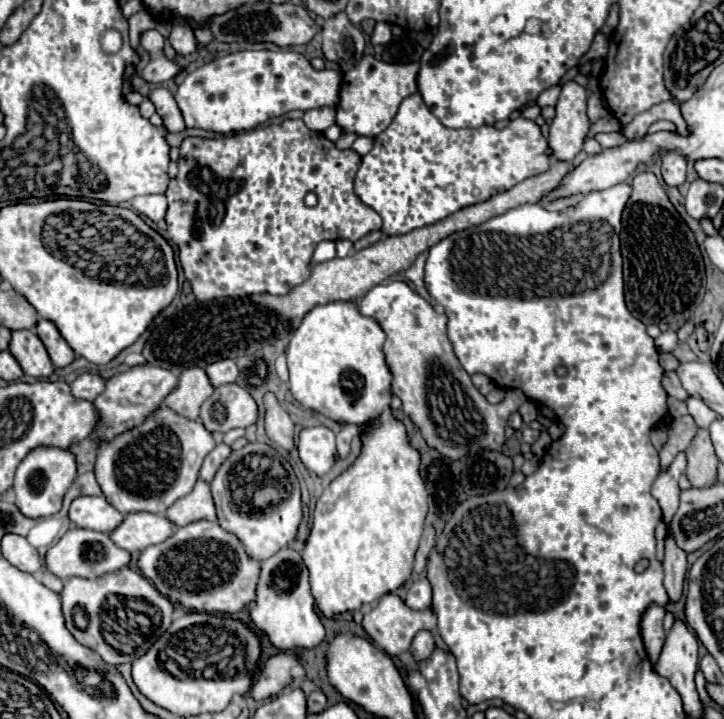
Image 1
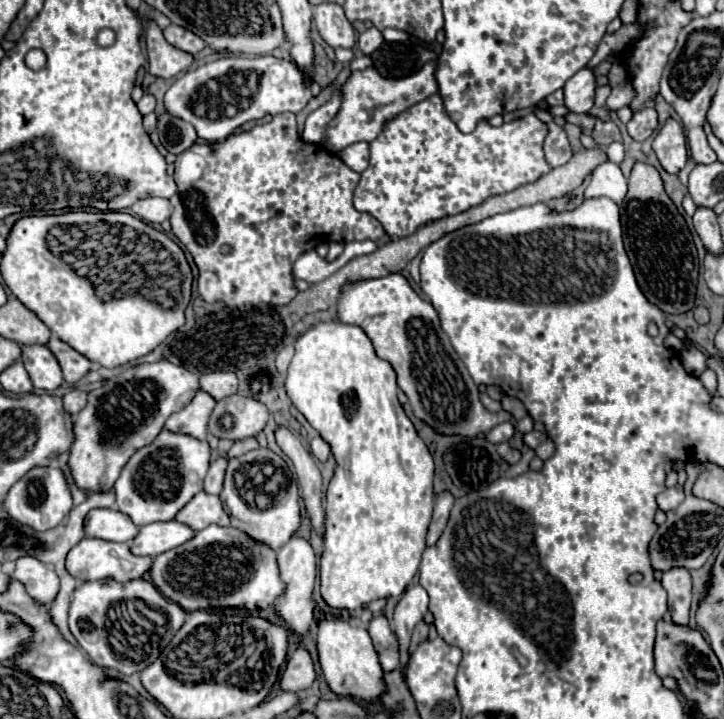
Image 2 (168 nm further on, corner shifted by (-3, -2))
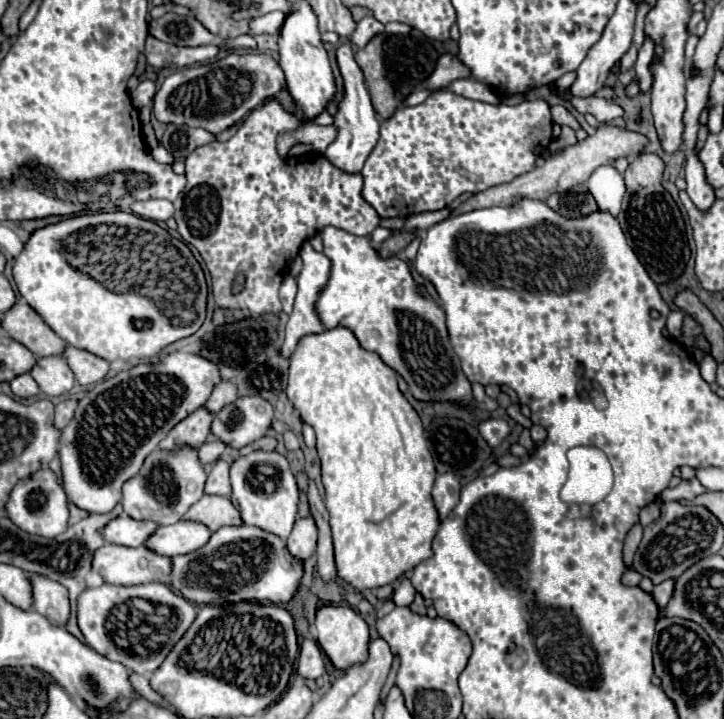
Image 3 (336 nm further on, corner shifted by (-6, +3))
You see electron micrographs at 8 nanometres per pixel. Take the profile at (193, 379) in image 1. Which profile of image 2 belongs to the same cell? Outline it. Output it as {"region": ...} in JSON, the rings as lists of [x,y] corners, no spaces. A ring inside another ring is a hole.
{"region":[[[199,390],[197,398],[193,398],[193,402],[189,406],[179,410],[177,414],[171,414],[171,418],[165,424],[165,430],[181,432],[181,434],[189,434],[197,440],[205,440],[209,414],[215,408],[215,404],[217,402],[213,398],[209,398],[209,394]]]}

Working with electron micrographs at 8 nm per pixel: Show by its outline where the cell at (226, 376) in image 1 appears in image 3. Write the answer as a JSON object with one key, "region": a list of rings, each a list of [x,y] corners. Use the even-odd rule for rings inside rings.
{"region":[[[222,379],[220,385],[216,385],[216,389],[212,391],[206,407],[212,411],[212,413],[218,413],[224,405],[230,405],[232,401],[236,401],[238,395],[236,395],[236,383],[230,381],[230,379]]]}

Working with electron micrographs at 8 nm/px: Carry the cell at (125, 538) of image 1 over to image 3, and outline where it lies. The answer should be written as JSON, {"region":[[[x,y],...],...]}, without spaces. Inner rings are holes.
{"region":[[[178,521],[176,525],[162,525],[148,537],[146,547],[158,555],[174,557],[200,549],[210,537],[210,529],[196,521]]]}

